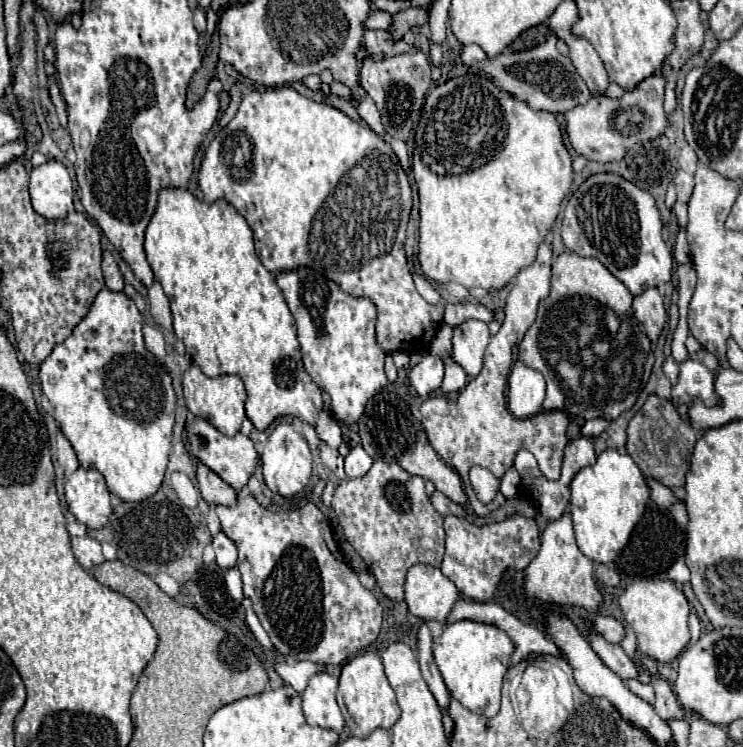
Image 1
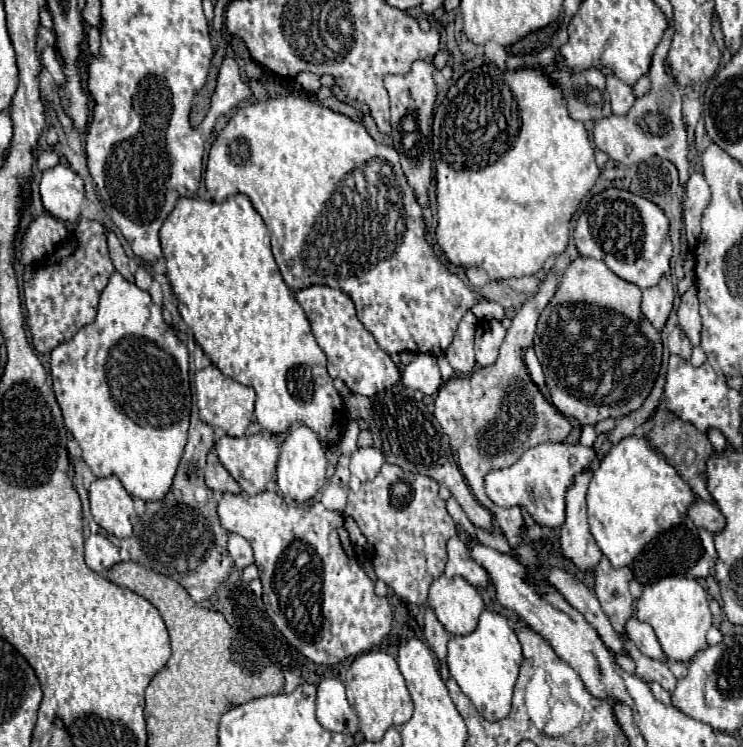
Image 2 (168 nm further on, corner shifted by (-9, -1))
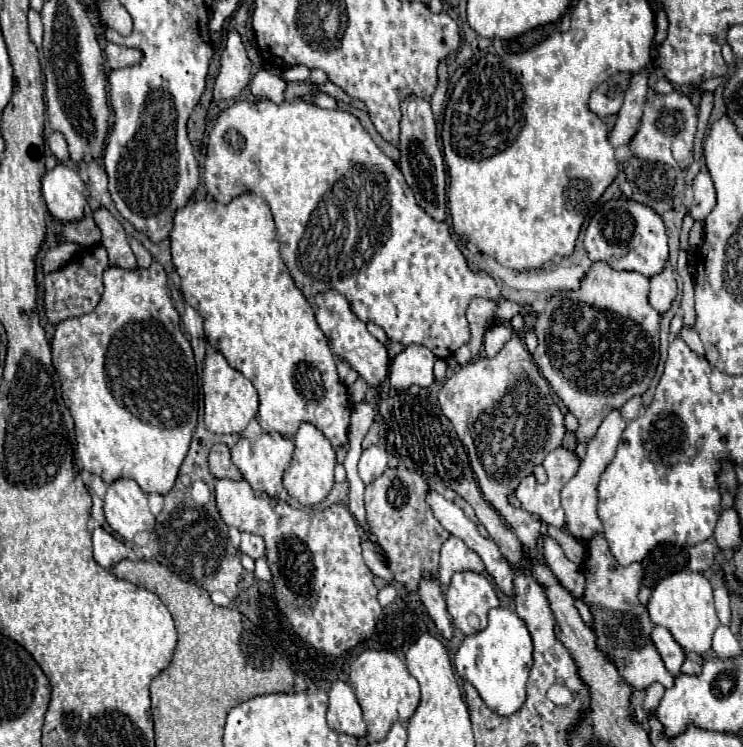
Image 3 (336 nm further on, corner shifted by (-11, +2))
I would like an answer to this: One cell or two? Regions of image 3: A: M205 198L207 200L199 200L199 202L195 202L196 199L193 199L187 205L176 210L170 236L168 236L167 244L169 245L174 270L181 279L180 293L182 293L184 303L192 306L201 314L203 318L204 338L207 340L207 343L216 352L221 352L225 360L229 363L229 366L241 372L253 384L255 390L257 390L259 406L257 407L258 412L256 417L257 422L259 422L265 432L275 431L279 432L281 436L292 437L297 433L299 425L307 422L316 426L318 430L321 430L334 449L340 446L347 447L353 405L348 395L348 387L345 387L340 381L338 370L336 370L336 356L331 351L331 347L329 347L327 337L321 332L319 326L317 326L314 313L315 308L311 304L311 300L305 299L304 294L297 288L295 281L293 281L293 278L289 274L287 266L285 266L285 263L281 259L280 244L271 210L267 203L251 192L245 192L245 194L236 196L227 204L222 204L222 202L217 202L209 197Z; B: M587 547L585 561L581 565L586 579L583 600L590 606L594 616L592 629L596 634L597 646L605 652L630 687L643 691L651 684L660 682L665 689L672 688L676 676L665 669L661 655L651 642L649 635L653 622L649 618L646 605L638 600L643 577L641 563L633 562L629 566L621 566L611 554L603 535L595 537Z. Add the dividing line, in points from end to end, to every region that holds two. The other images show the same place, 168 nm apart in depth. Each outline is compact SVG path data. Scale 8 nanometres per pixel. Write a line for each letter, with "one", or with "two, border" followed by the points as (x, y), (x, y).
A: one
B: one

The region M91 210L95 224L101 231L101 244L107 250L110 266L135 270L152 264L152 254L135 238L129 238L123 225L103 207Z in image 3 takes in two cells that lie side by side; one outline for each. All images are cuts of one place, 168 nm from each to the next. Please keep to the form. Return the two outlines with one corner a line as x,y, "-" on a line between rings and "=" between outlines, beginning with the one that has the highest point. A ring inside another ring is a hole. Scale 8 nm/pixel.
95,206
94,209
95,211
91,210
90,214
101,231
101,244
107,250
109,265
123,270
137,269
130,238
123,225
106,208
=
135,237
130,238
130,247
135,255
137,267
144,269
152,264
152,254

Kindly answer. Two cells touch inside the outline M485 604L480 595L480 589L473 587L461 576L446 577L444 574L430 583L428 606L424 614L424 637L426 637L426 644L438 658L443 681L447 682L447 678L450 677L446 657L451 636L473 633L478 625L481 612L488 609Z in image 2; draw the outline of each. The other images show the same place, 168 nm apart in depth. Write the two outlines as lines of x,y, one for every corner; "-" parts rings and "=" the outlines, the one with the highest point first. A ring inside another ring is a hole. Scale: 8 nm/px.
442,575
430,583
428,593
428,607
433,609
434,615
444,625
445,629
454,635
469,635
475,631
481,612
488,609
480,595
480,589
473,587
463,577
446,577
=
426,606
424,614
424,637
426,644
433,650
434,655
438,658
440,664
440,675
443,681
447,682
450,677
449,670
446,665
446,657
448,655
448,644
451,639
451,633
441,624
437,615
434,615
433,609

